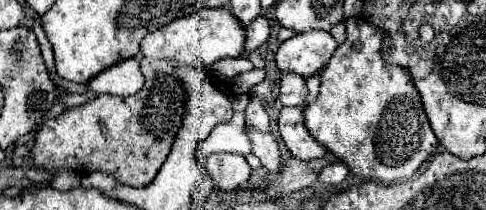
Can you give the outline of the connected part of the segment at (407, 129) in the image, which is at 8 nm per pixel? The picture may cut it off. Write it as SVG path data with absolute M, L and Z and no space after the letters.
M349 18L345 22L347 38L337 46L329 64L319 72L321 90L315 102L305 108L305 126L321 142L327 146L331 154L341 158L349 170L365 180L379 180L385 184L393 184L399 180L411 178L419 166L437 152L439 140L435 138L427 114L421 104L421 94L413 84L413 78L405 66L389 64L383 58L383 42L387 32L371 26L363 18Z

